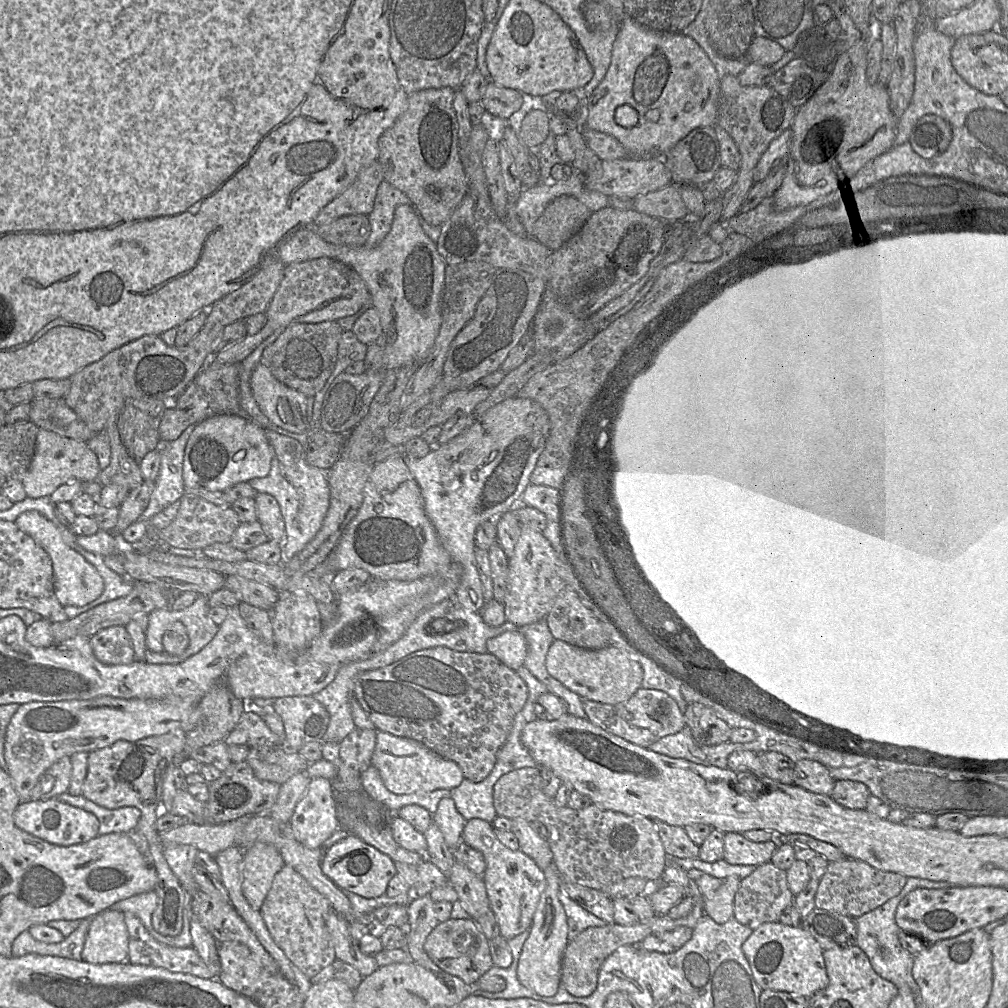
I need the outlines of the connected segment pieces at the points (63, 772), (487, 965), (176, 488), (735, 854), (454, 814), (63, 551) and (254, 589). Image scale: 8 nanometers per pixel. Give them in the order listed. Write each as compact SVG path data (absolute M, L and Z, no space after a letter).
M63 757L50 766L31 791L31 799L47 800L68 791L72 772L69 757Z
M449 919L430 933L424 951L440 969L471 985L493 966L488 941L473 919Z
M190 425L174 441L162 443L160 449L160 472L147 508L138 521L150 519L181 499L185 493L183 460L187 441L195 425Z
M741 833L724 834L723 859L732 865L755 865L770 862L779 841L753 842Z
M443 797L440 800L437 811L433 814L433 822L440 829L447 846L455 850L462 841L466 820L457 811L451 797Z
M32 510L20 514L14 523L43 548L50 557L53 568L54 593L63 607L84 606L102 595L105 584L101 575L81 554L66 545L52 522L39 512Z
M237 575L226 576L226 588L232 590L240 602L266 611L272 611L280 599L280 594L273 588Z

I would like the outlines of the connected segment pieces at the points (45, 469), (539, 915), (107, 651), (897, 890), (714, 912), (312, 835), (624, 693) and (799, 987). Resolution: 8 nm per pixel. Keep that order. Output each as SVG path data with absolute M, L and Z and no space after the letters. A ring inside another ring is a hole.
M39 429L35 451L29 469L21 483L29 498L49 497L59 486L73 482L98 481L101 468L97 456L87 442L59 436L49 430Z
M554 862L543 870L546 888L542 892L537 909L529 928L530 934L525 941L517 966L517 977L520 983L540 996L554 996L560 985L561 962L568 944L567 918L558 900L560 891L560 873Z
M125 626L105 628L90 638L95 657L106 665L124 665L135 661L131 638Z
M852 858L830 862L816 893L816 907L858 918L900 895L908 879L905 875L880 870Z
M729 876L710 897L705 898L704 912L716 923L724 924L734 917L734 899L740 881L737 876Z
M313 778L289 821L298 842L310 849L321 848L339 828L331 781Z
M554 639L546 654L545 666L554 679L583 700L602 704L616 705L629 700L641 688L643 680L641 666L613 646L587 650Z
M779 921L761 924L743 943L742 950L762 990L785 991L809 998L829 984L825 950L802 926L792 927Z

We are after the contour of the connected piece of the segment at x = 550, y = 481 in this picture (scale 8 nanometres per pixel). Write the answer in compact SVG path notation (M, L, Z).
M729 232L721 243L721 255L710 262L691 262L680 259L664 267L651 289L628 312L612 321L566 359L555 361L545 370L532 376L516 396L528 398L541 405L550 419L550 433L545 447L530 475L530 483L560 489L570 461L571 448L580 420L591 399L625 348L635 336L683 290L708 272L722 265L754 242L743 234Z

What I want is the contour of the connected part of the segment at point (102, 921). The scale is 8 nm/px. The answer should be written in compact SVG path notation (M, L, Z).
M106 909L91 918L81 960L118 964L128 960L129 934L123 912Z

